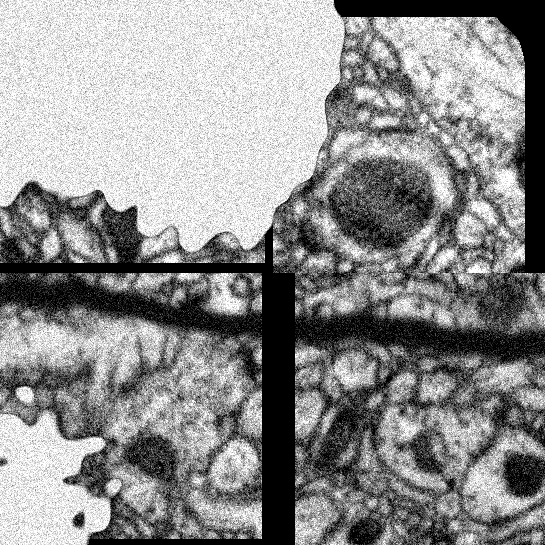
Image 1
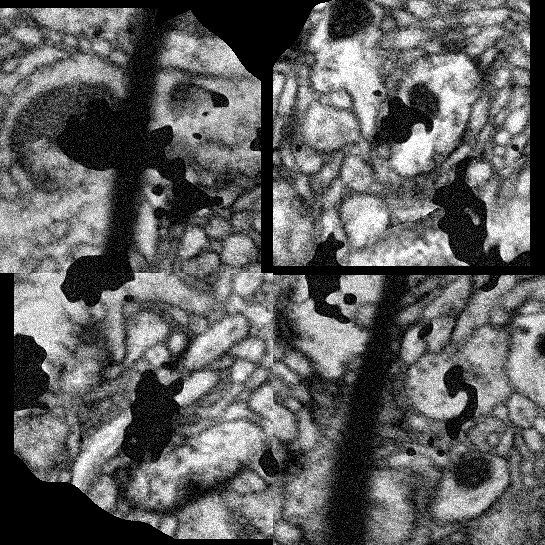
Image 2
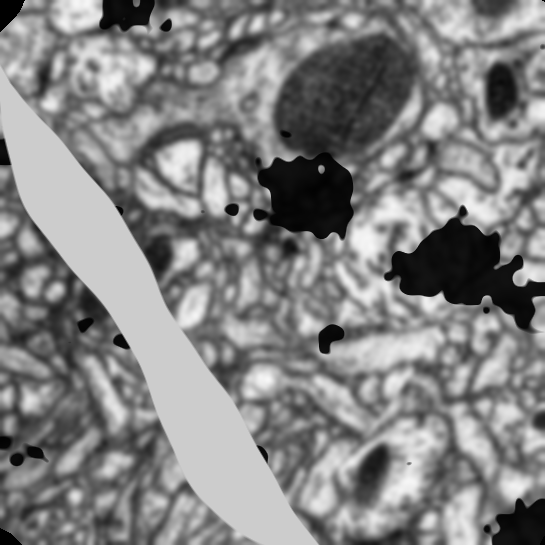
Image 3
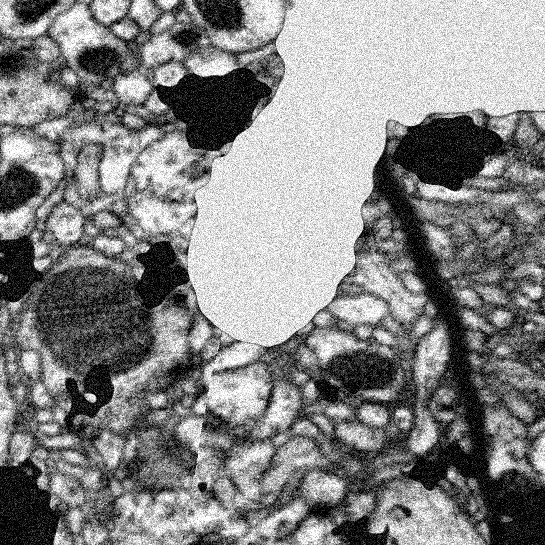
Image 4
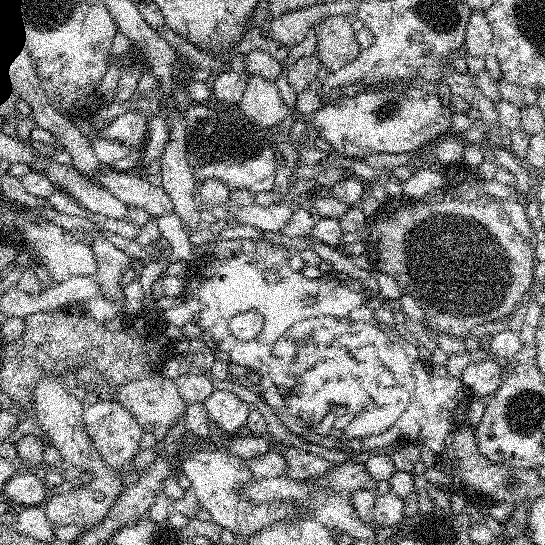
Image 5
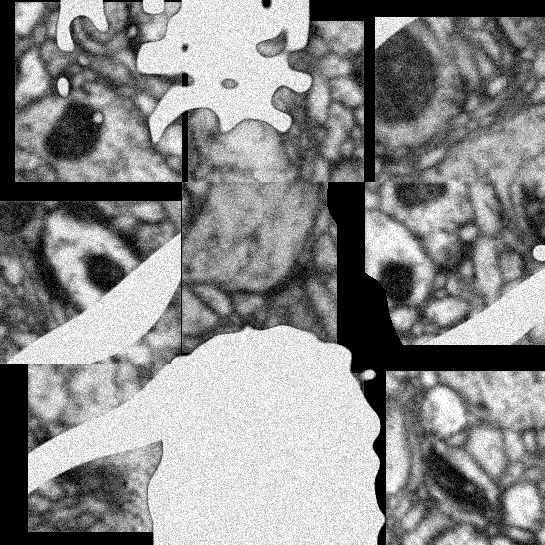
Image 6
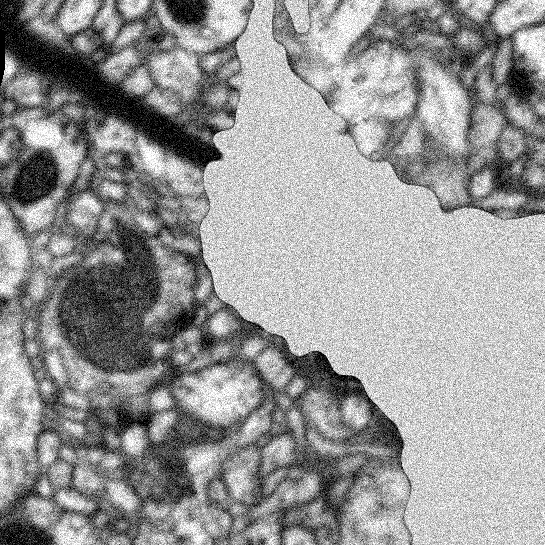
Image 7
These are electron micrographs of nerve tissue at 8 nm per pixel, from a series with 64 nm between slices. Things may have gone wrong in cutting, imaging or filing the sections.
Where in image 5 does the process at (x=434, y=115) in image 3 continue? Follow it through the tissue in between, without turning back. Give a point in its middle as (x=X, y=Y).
(x=481, y=379)

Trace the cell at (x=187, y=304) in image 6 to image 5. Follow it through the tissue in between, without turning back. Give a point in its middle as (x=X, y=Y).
(x=260, y=102)

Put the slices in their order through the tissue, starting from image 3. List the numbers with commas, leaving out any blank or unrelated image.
3, 4, 7, 5, 2, 1, 6

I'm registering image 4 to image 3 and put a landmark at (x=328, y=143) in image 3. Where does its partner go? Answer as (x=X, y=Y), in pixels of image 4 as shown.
(x=133, y=310)

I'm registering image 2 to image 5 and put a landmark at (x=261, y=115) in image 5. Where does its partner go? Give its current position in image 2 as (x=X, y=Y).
(x=374, y=228)

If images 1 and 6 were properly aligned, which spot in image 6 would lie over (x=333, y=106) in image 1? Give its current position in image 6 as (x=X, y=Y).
(x=496, y=38)

